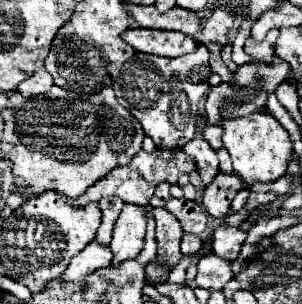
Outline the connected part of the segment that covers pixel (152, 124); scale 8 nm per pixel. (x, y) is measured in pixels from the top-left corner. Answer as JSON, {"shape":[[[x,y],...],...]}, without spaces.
{"shape":[[[198,47],[194,53],[176,59],[136,53],[126,65],[122,65],[112,89],[118,103],[142,123],[144,133],[158,149],[182,149],[194,137],[198,103],[210,91],[210,75],[206,47]]]}

